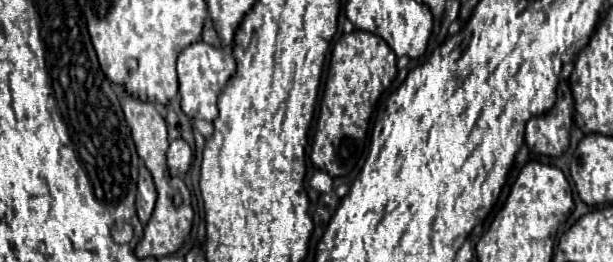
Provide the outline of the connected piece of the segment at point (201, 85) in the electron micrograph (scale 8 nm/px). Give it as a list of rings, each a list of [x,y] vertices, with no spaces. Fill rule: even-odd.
[[[195,42],[187,46],[177,60],[177,74],[179,74],[179,96],[183,112],[193,120],[207,120],[213,122],[217,118],[217,98],[225,88],[227,80],[235,72],[235,60],[229,48],[215,48],[207,42]]]

